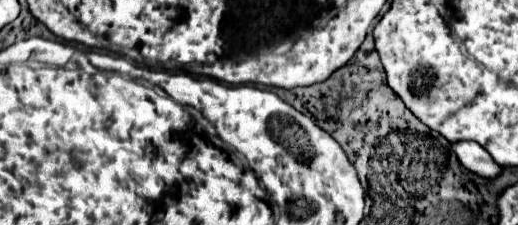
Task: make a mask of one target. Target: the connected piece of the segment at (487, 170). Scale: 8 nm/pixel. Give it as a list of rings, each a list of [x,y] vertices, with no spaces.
[[[459,141],[459,143],[453,143],[451,147],[459,159],[459,163],[463,167],[467,167],[471,173],[479,175],[479,177],[485,177],[485,179],[493,179],[501,173],[501,167],[491,159],[491,155],[481,147],[477,145],[475,141]]]

